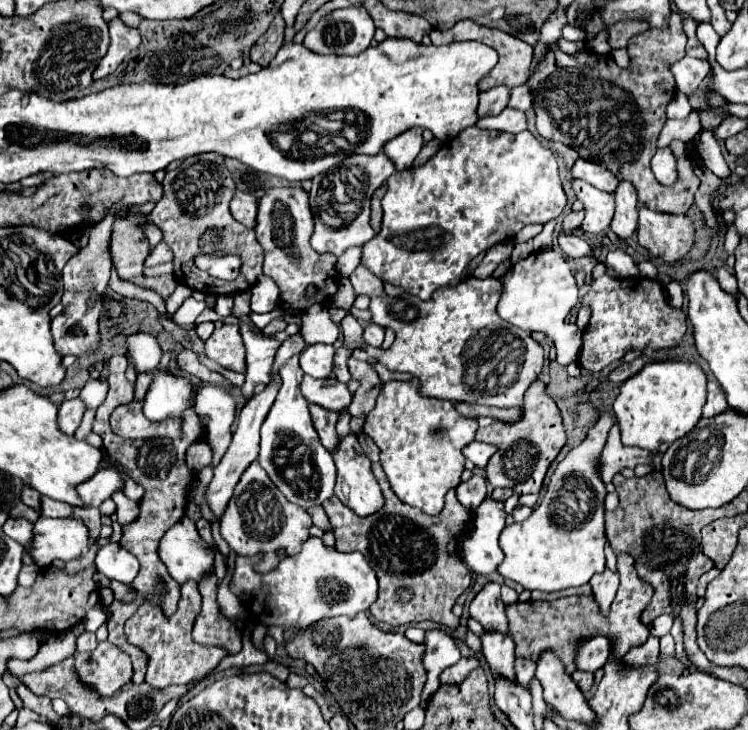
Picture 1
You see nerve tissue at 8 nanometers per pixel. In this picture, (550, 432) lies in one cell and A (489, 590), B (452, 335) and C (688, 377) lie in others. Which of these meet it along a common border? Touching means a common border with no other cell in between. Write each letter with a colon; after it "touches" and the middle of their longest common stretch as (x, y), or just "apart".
A: apart
B: touches (525, 391)
C: apart

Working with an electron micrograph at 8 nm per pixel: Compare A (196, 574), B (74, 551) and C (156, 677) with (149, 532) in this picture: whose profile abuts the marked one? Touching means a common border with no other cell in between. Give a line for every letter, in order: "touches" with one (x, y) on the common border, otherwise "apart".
A: touches (159, 555)
B: apart
C: touches (176, 606)

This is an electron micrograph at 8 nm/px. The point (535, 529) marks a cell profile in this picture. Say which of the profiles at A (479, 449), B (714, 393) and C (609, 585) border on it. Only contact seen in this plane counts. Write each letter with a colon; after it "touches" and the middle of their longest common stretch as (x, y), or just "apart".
A: apart
B: apart
C: touches (596, 574)

